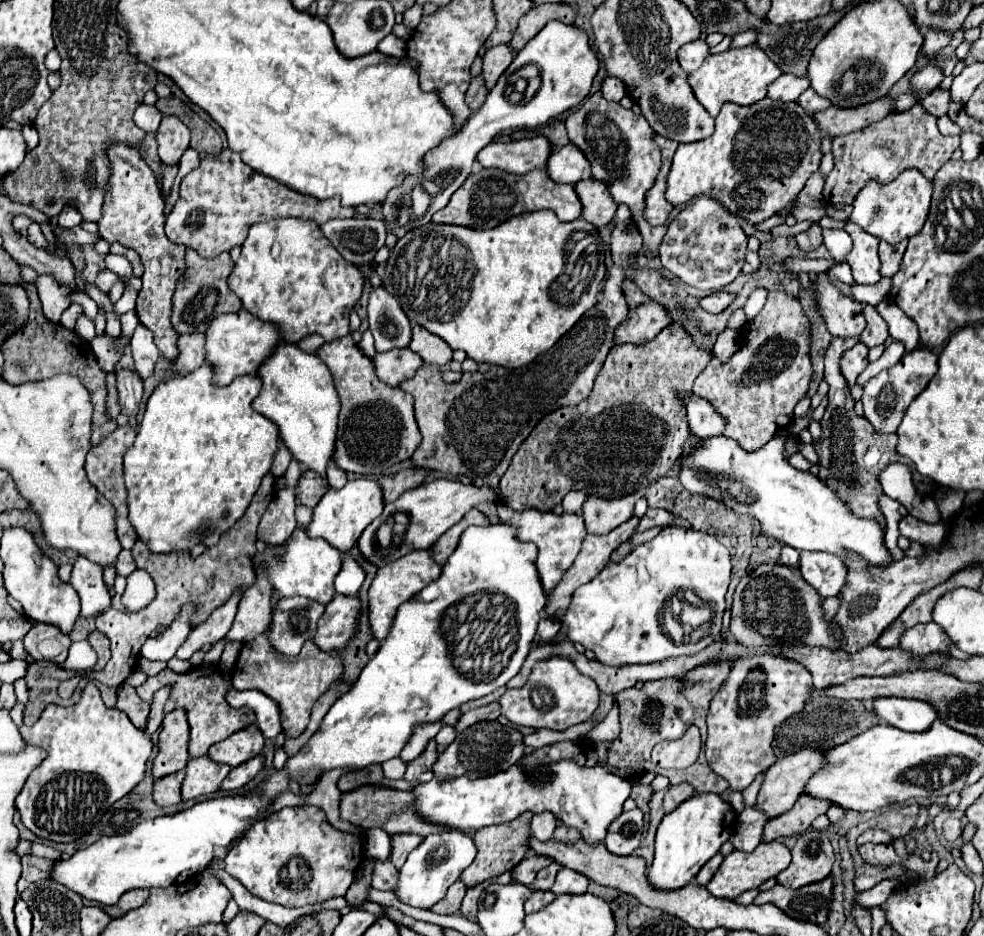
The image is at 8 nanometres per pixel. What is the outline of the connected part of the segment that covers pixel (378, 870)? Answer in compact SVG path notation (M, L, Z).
M376 862L372 888L394 892L394 884L398 884L398 870L390 862Z

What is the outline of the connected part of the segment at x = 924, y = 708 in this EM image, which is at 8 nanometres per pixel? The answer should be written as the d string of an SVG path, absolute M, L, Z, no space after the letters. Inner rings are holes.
M874 698L872 710L884 724L906 732L928 730L930 724L938 718L938 712L922 700L902 700L902 698Z

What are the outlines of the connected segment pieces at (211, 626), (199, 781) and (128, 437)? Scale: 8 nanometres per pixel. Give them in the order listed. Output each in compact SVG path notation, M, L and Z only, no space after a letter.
M234 594L220 610L216 610L206 622L202 622L200 626L194 628L194 632L188 636L188 640L178 648L176 658L186 660L190 658L196 650L200 650L206 644L214 644L218 640L222 640L226 636L226 632L232 626L234 614L236 614L236 606L240 602L240 594Z
M208 754L190 758L186 764L186 778L182 782L182 800L216 792L230 770L232 768L228 764L218 764L210 760Z
M124 426L114 430L108 438L104 438L98 446L94 446L88 456L86 456L86 474L88 480L104 494L106 500L112 502L112 506L116 508L116 532L118 532L118 540L122 544L122 548L132 548L134 540L136 540L136 532L134 528L130 528L130 520L128 520L128 508L126 508L126 486L122 484L122 472L124 472L124 454L132 448L136 438L134 428Z

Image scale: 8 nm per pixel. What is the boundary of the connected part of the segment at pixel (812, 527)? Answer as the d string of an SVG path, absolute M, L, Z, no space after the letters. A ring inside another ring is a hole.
M712 436L692 446L692 454L682 458L680 484L692 492L714 498L736 514L746 514L758 520L768 538L780 540L796 550L822 550L842 556L844 550L858 552L864 560L876 566L892 562L884 546L884 532L874 520L860 520L836 494L822 484L812 472L802 472L790 466L784 456L788 436L774 436L758 452L746 452L736 440Z

